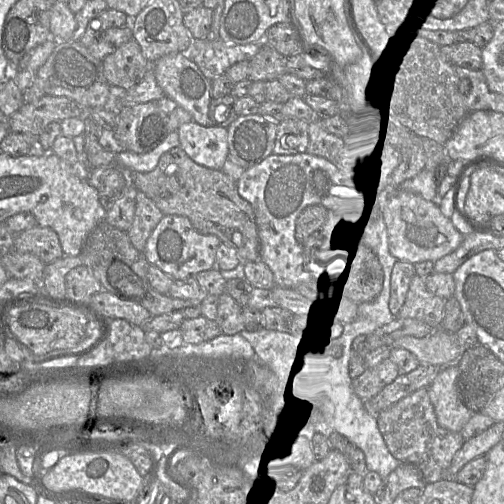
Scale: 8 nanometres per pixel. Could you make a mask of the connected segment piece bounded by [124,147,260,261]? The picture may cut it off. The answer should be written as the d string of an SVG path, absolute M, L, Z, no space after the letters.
M180 147L164 153L150 172L127 172L132 183L148 196L164 215L187 217L193 227L203 234L214 234L232 247L242 261L259 260L259 236L252 206L237 191L236 182L221 170L194 162Z

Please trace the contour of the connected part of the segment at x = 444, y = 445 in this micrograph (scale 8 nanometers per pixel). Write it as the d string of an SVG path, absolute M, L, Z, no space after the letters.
M421 388L402 398L380 412L377 419L379 430L390 453L401 464L415 465L422 472L427 484L446 478L455 454L465 442L461 432L446 430L438 424L428 388Z

